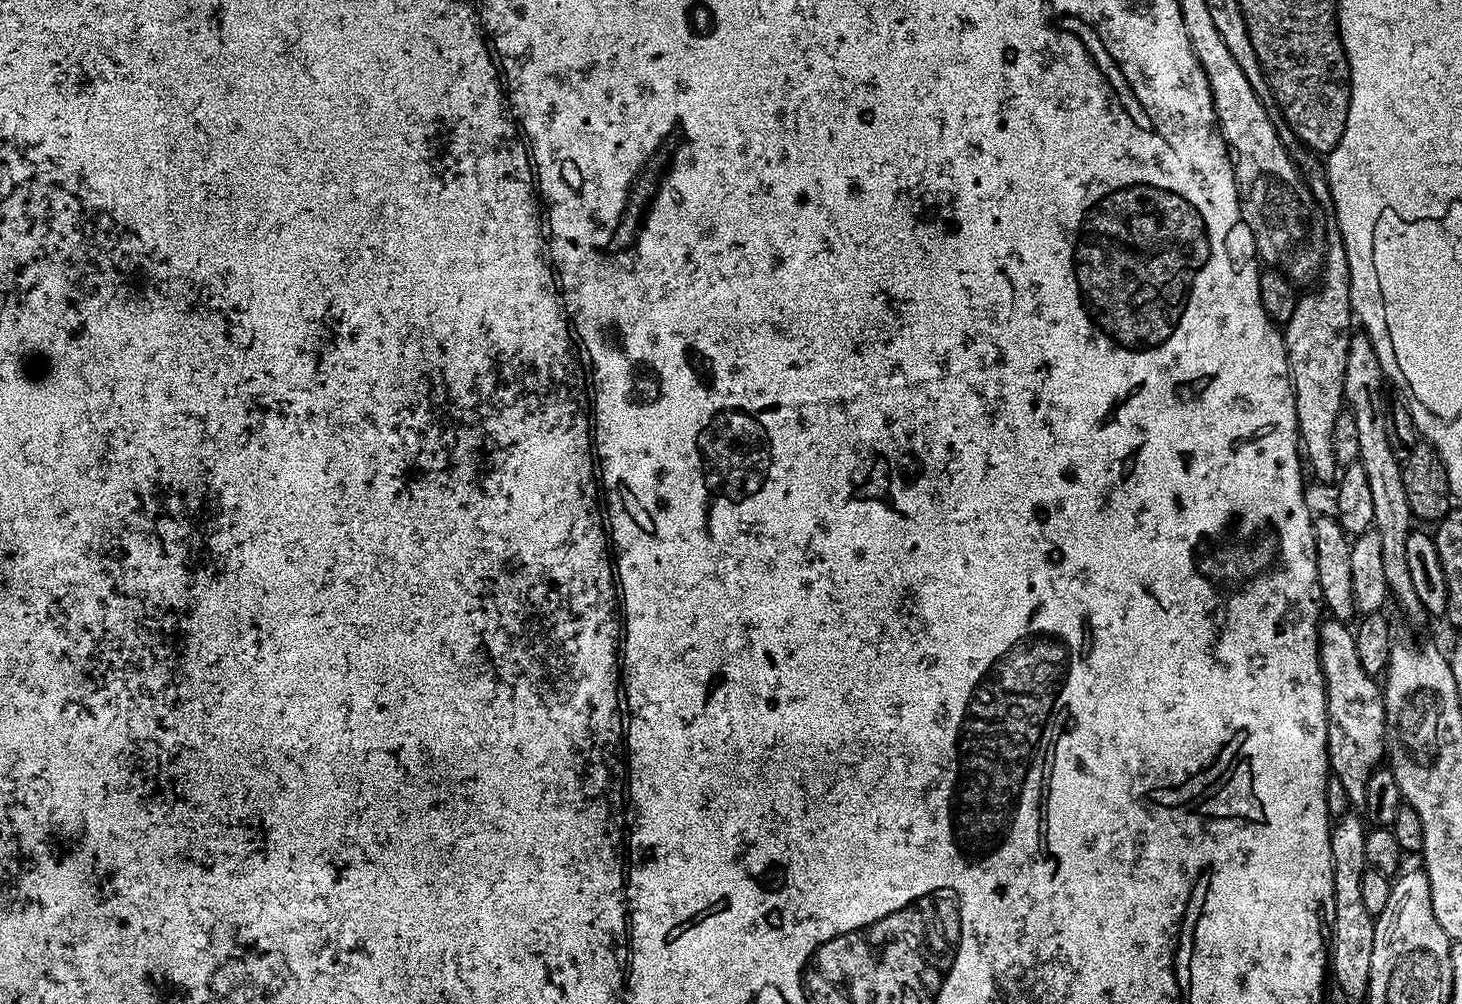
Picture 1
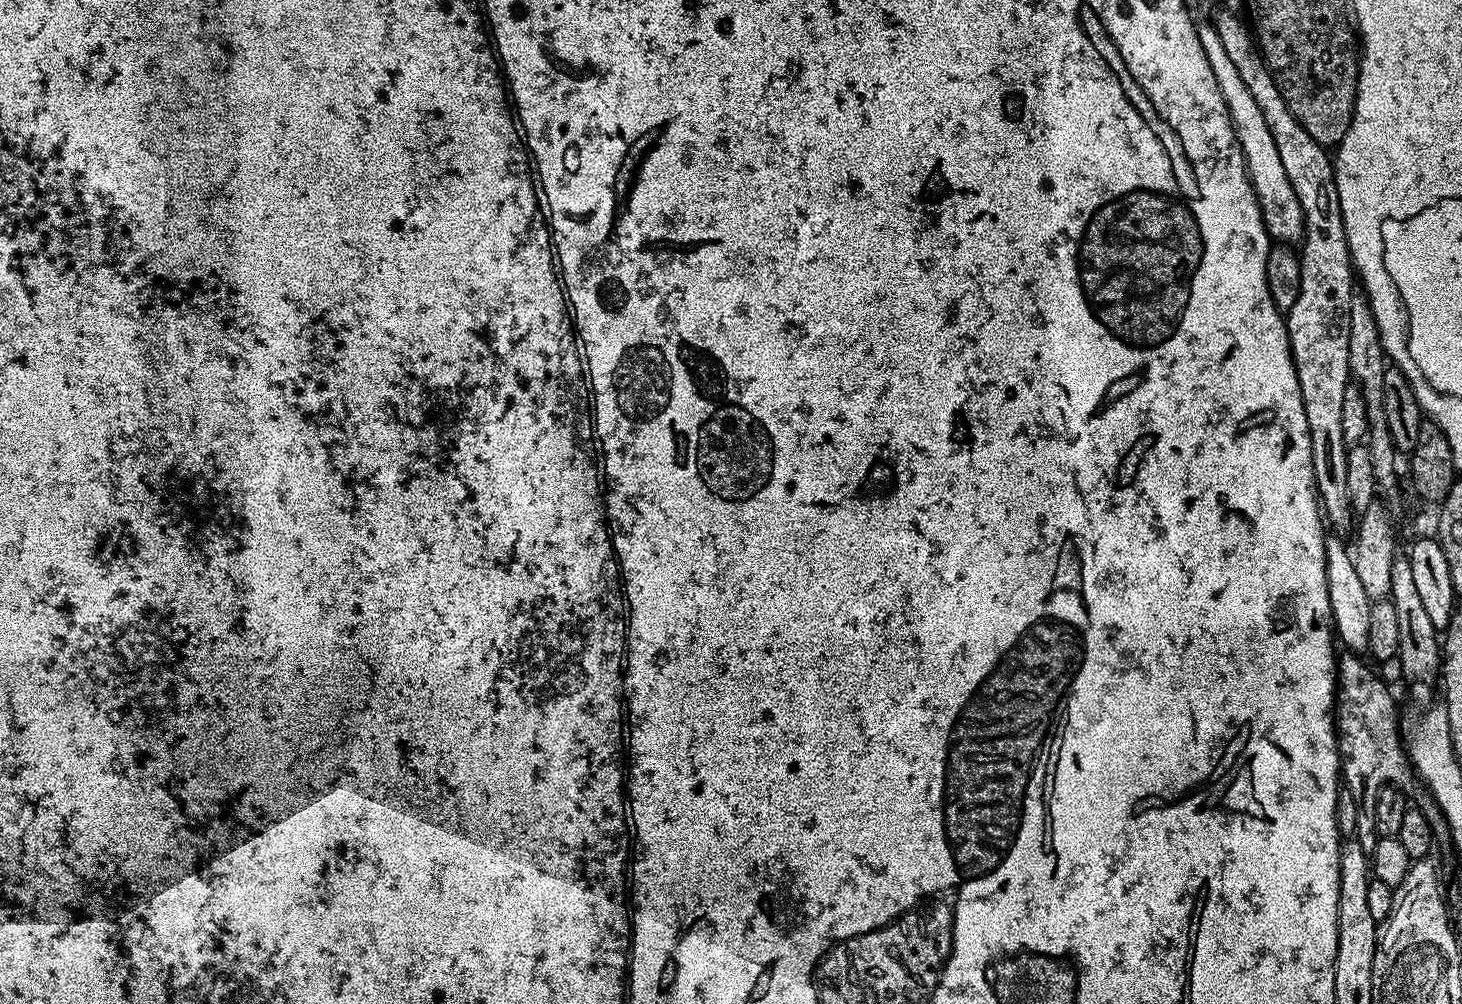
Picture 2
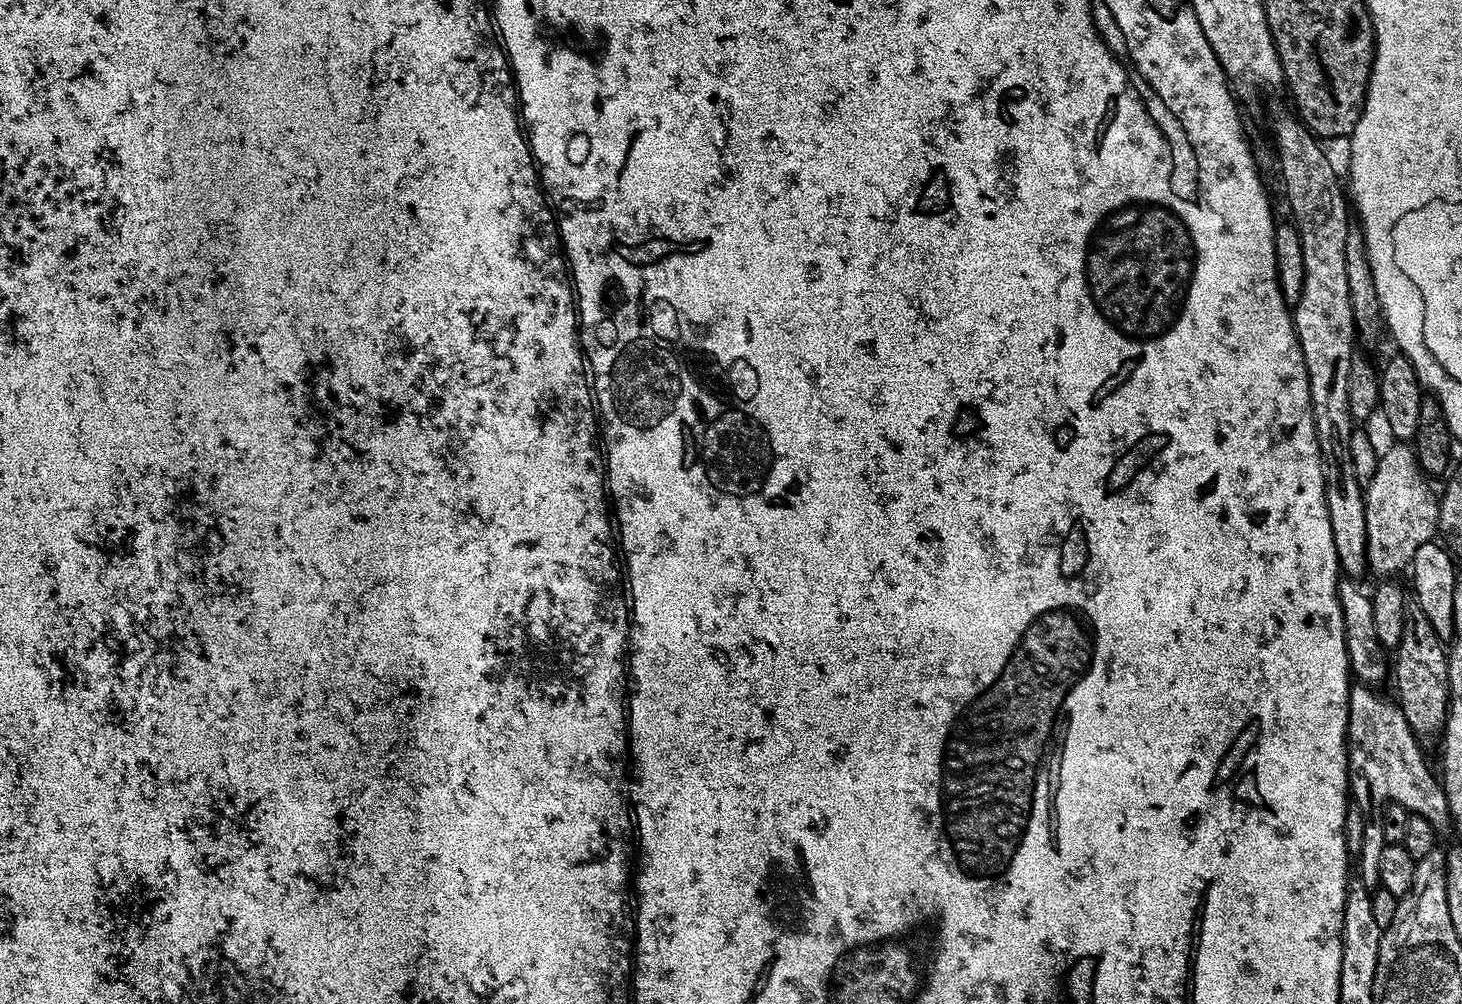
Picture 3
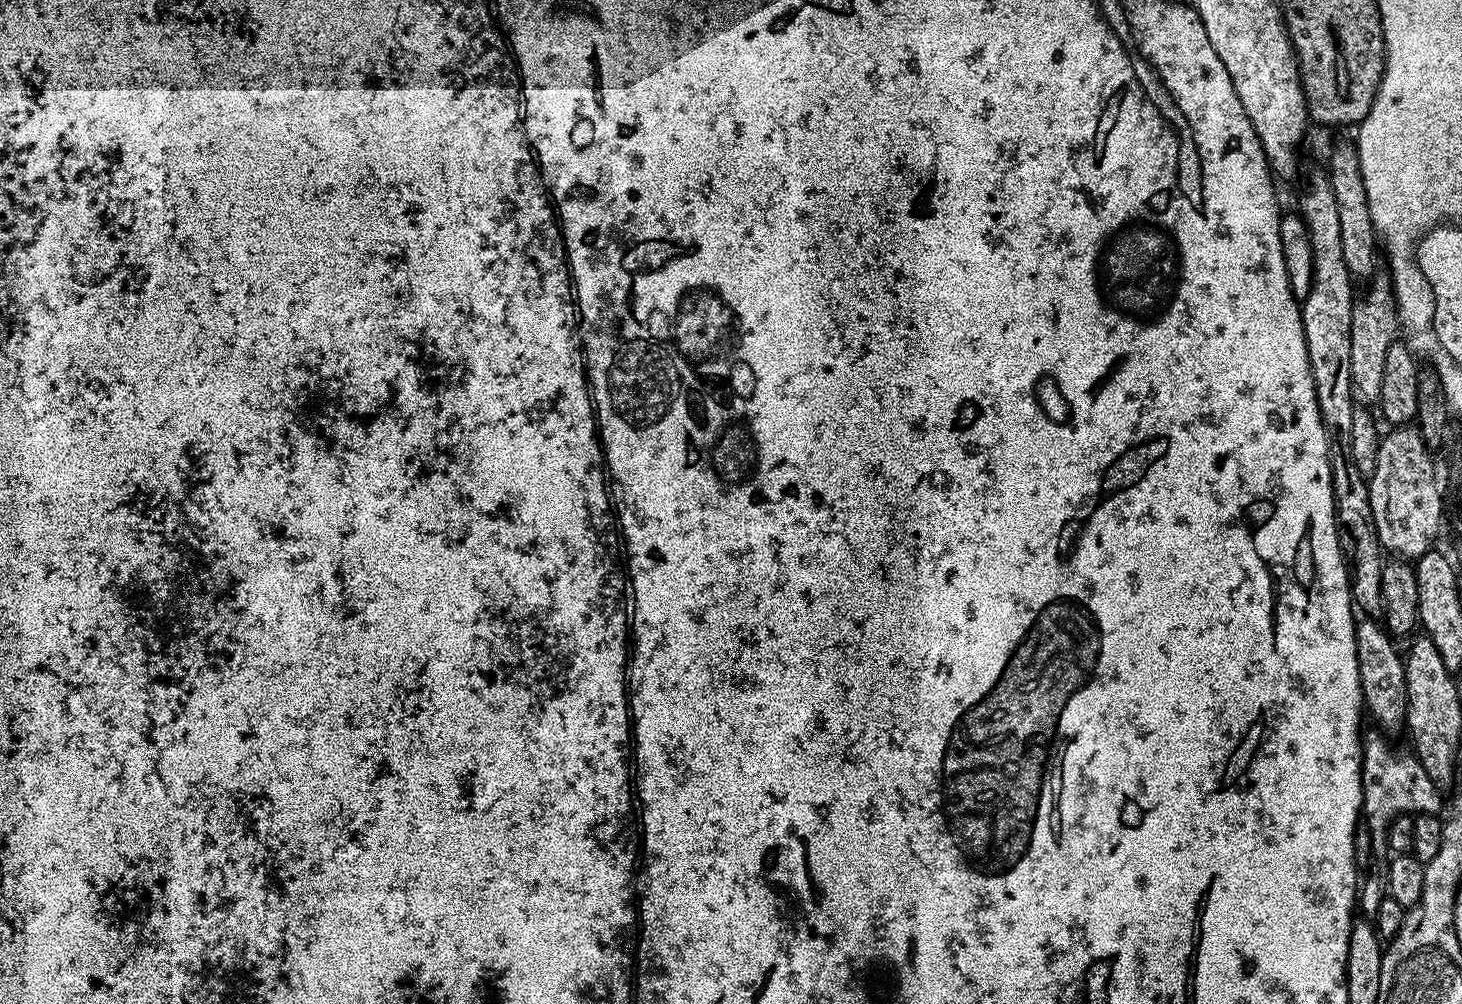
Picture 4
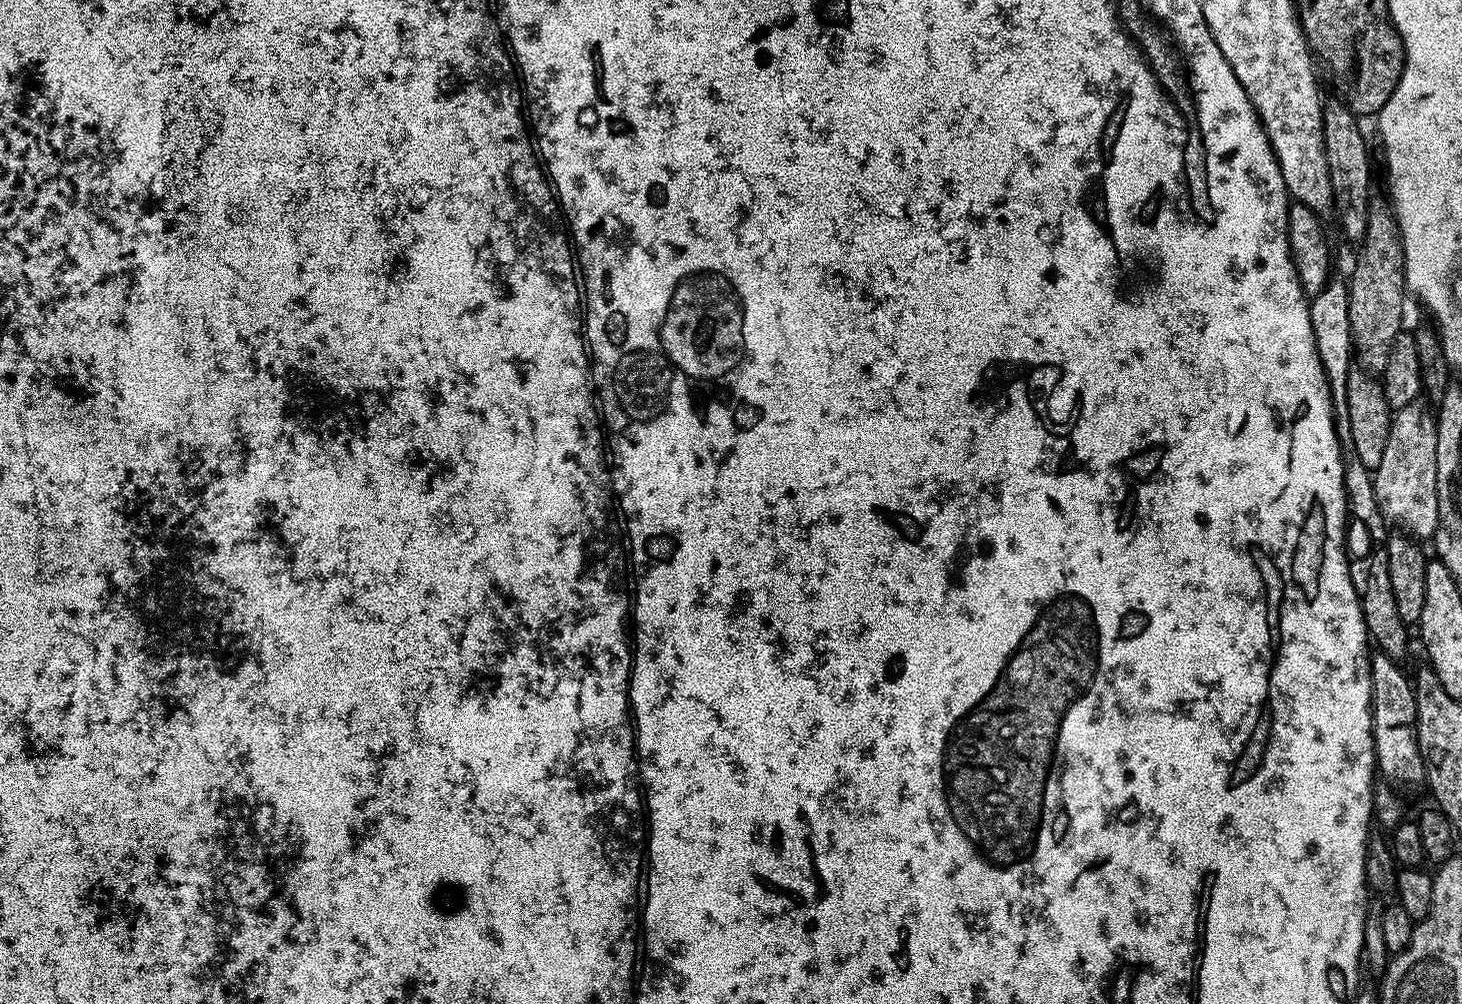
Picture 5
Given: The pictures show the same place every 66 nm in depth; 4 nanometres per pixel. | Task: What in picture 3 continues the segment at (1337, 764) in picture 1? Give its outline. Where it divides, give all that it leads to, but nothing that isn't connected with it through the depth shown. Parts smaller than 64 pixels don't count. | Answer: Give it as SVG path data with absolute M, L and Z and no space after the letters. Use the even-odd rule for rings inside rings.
M1359 682L1351 685L1348 694L1348 786L1350 796L1361 807L1365 820L1362 848L1358 855L1360 872L1358 879L1369 890L1378 888L1380 883L1380 860L1387 843L1378 819L1379 806L1389 804L1430 804L1440 806L1444 785L1428 769L1424 761L1421 741L1406 722L1399 703L1379 696L1375 687Z

